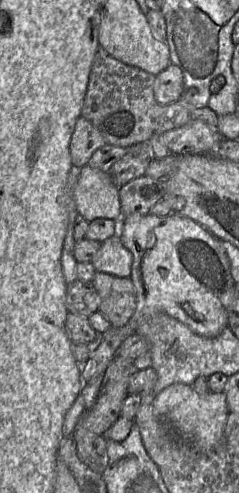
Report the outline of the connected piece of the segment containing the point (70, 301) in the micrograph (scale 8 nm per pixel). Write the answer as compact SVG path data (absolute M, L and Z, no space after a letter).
M76 280L67 285L66 307L68 312L89 318L97 312L100 297L91 282Z

